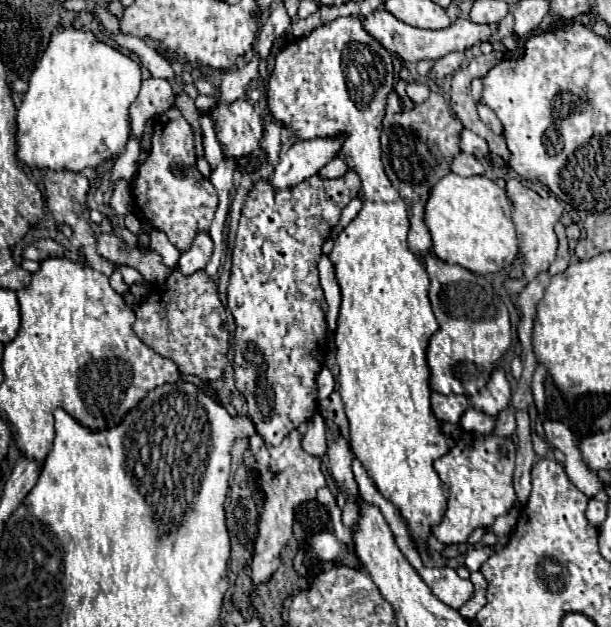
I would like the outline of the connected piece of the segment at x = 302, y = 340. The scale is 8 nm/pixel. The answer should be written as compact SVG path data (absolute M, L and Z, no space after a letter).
M347 171L337 179L323 179L313 175L299 185L277 191L267 179L255 183L243 205L235 249L231 281L227 289L227 307L235 317L235 385L247 399L247 415L253 419L257 433L265 439L265 445L277 445L299 423L309 421L317 411L317 383L315 375L325 363L327 347L327 323L325 323L325 297L319 285L317 259L321 247L333 225L339 223L341 211L351 201L353 189L361 189L361 179L355 171Z

